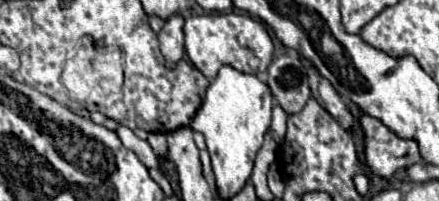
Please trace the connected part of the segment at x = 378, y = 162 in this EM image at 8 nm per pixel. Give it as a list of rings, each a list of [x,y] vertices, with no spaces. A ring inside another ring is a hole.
[[[369,115],[361,117],[361,125],[365,131],[365,165],[373,173],[391,177],[401,167],[421,163],[415,141],[399,139],[379,119]]]

